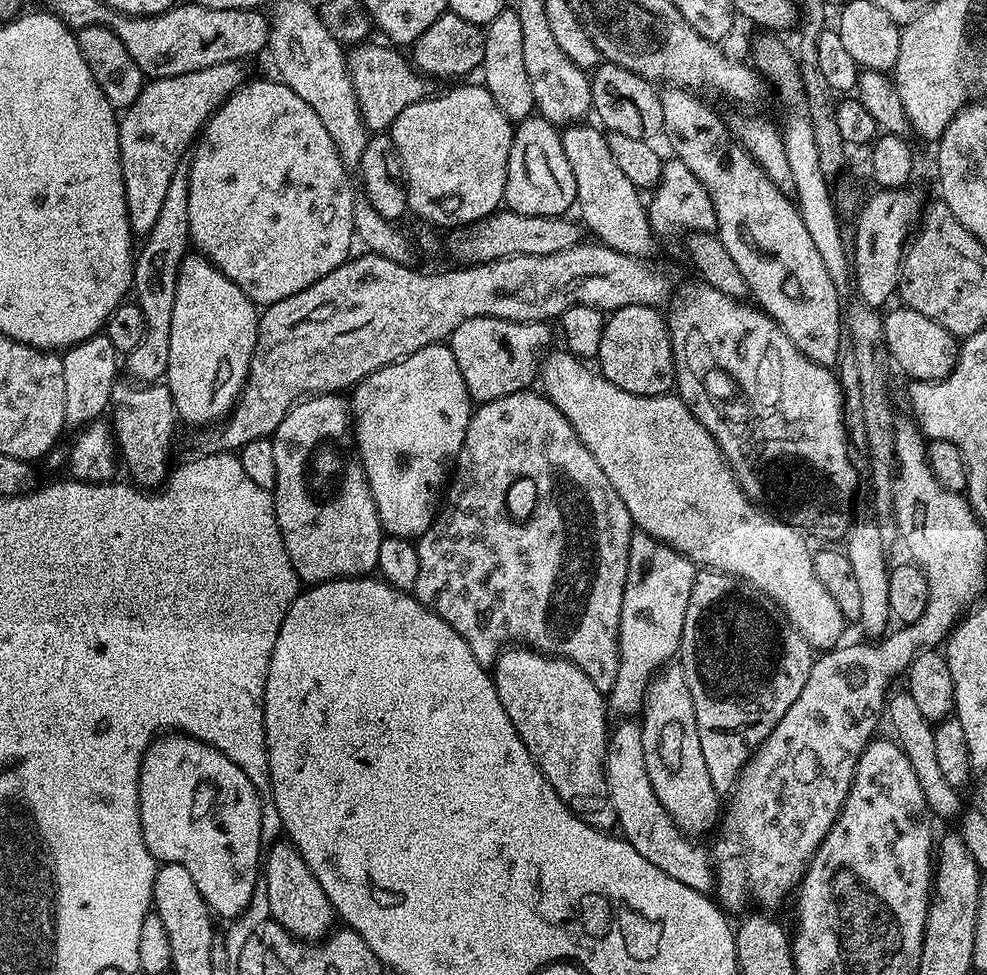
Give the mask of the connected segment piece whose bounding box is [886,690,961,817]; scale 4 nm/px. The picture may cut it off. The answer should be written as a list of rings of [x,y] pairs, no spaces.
[[[907,690],[894,692],[886,700],[886,717],[888,716],[893,730],[896,731],[894,733],[896,743],[900,745],[900,748],[906,754],[906,758],[910,758],[910,766],[914,766],[914,774],[918,774],[918,784],[922,786],[922,792],[928,802],[929,813],[933,817],[958,815],[961,793],[952,788],[950,782],[946,782],[941,768],[938,767],[938,753],[934,747],[933,725],[926,718],[922,718],[917,704],[914,703],[914,698],[910,698]]]

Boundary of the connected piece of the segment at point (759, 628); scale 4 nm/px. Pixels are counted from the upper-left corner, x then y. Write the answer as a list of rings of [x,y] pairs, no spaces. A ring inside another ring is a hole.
[[[697,571],[694,590],[690,590],[690,602],[686,606],[686,622],[682,622],[678,667],[684,672],[690,698],[694,698],[698,742],[702,742],[702,758],[706,758],[706,770],[716,792],[731,793],[748,760],[790,706],[794,706],[813,661],[812,645],[806,643],[799,630],[764,592],[724,572]]]

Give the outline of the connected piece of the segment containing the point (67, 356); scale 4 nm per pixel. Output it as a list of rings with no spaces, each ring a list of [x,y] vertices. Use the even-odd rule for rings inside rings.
[[[103,334],[86,338],[73,344],[60,356],[62,374],[65,384],[66,418],[65,425],[76,427],[76,430],[101,419],[109,411],[112,402],[112,391],[116,389],[118,377],[116,371],[121,371],[121,357],[114,350],[114,342]]]

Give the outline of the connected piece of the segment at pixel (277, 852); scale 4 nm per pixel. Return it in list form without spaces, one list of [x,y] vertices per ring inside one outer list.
[[[276,842],[267,849],[262,864],[263,878],[266,880],[266,893],[269,899],[271,919],[282,925],[292,936],[299,940],[319,942],[333,931],[334,913],[326,890],[318,886],[318,878],[306,866],[298,850],[290,842]]]

